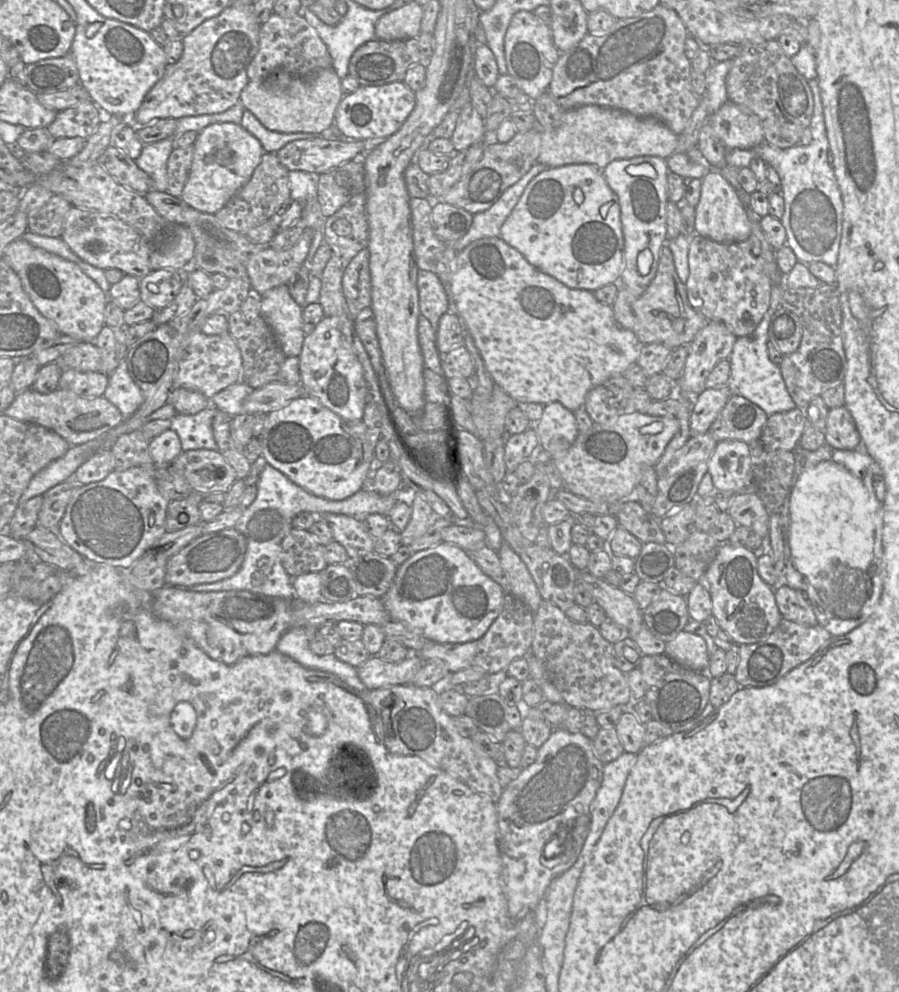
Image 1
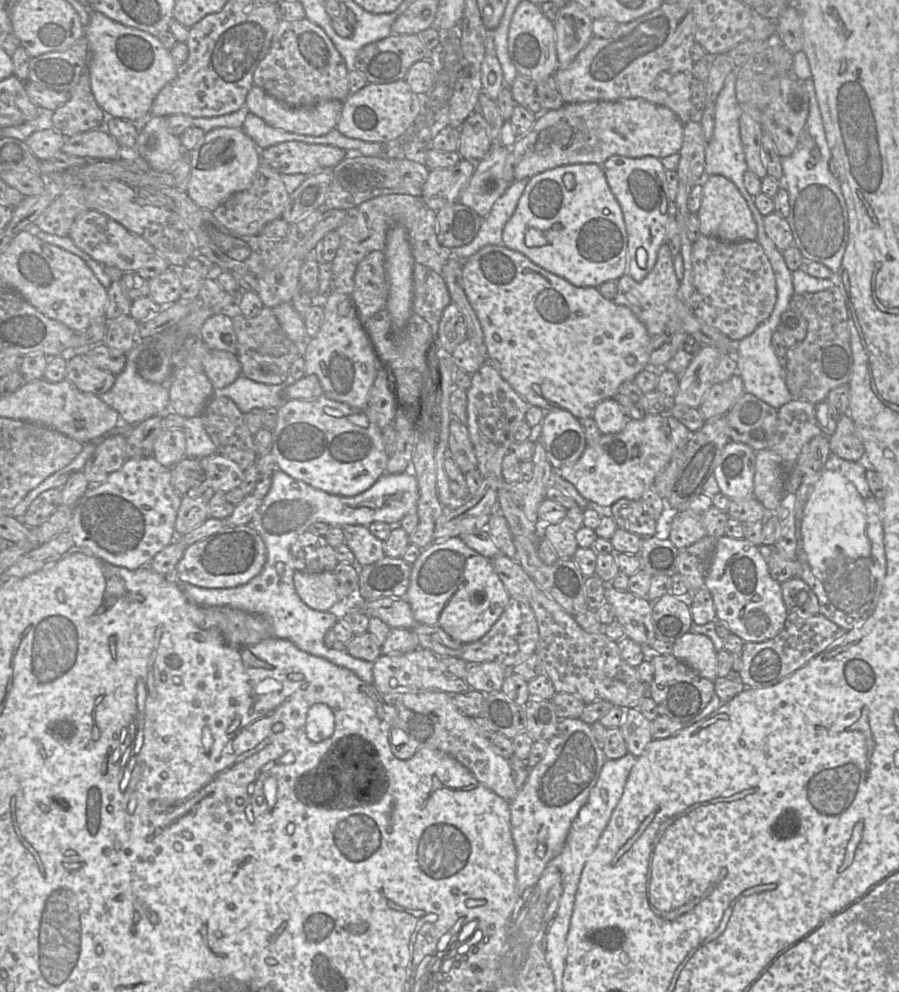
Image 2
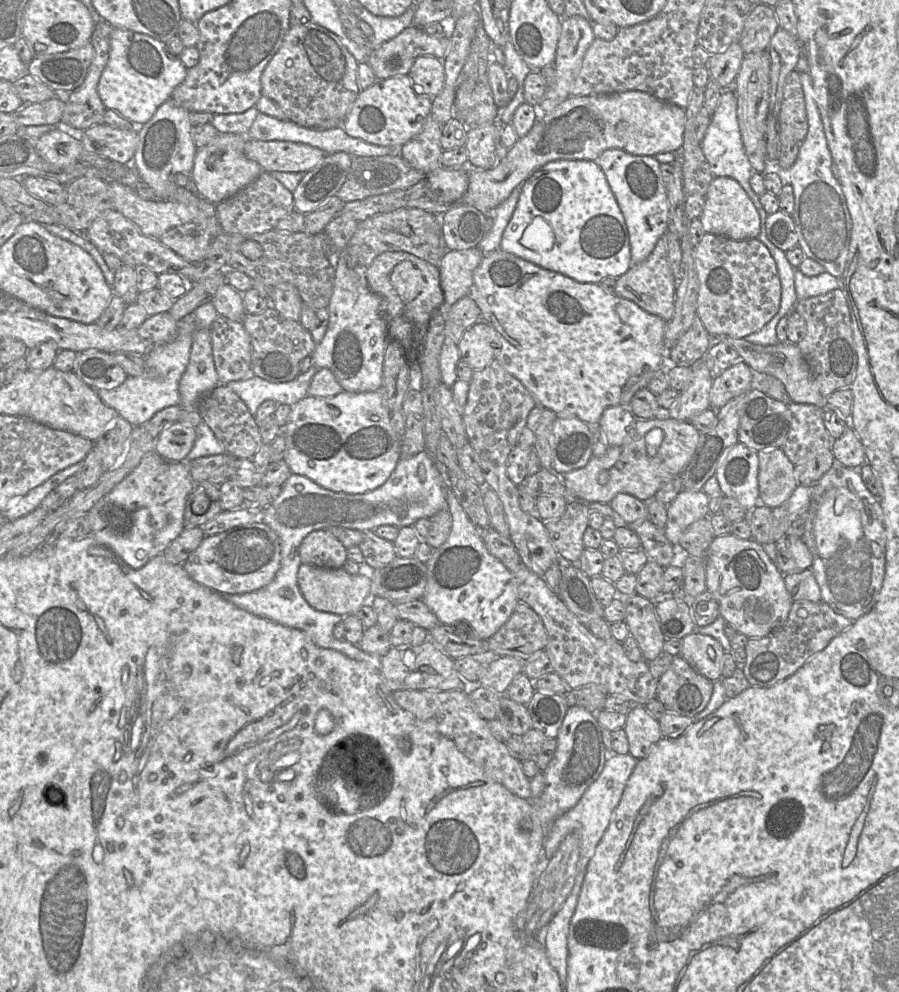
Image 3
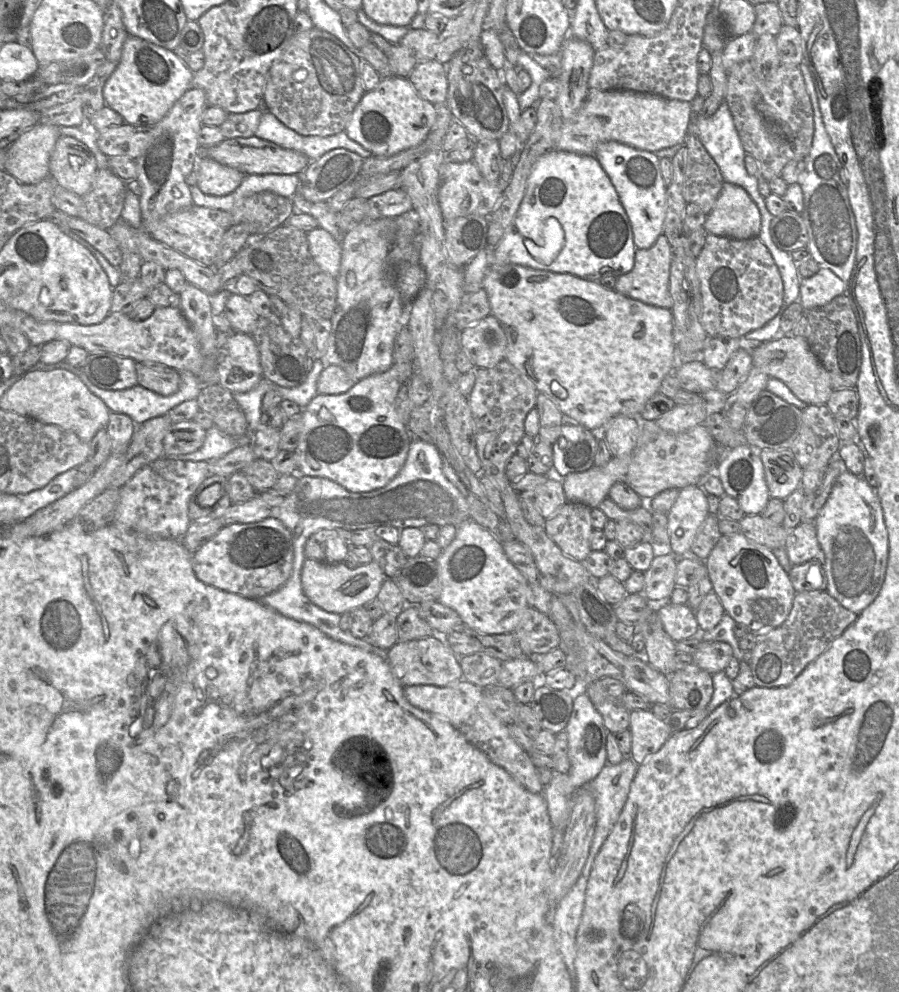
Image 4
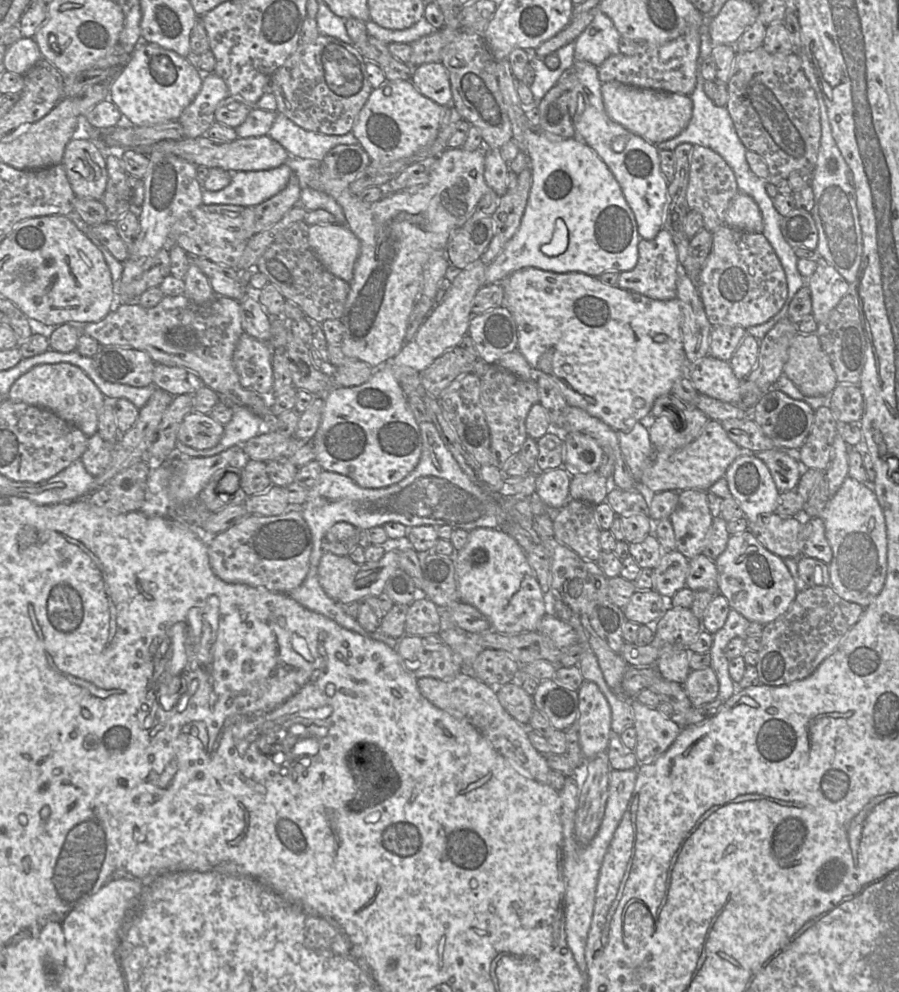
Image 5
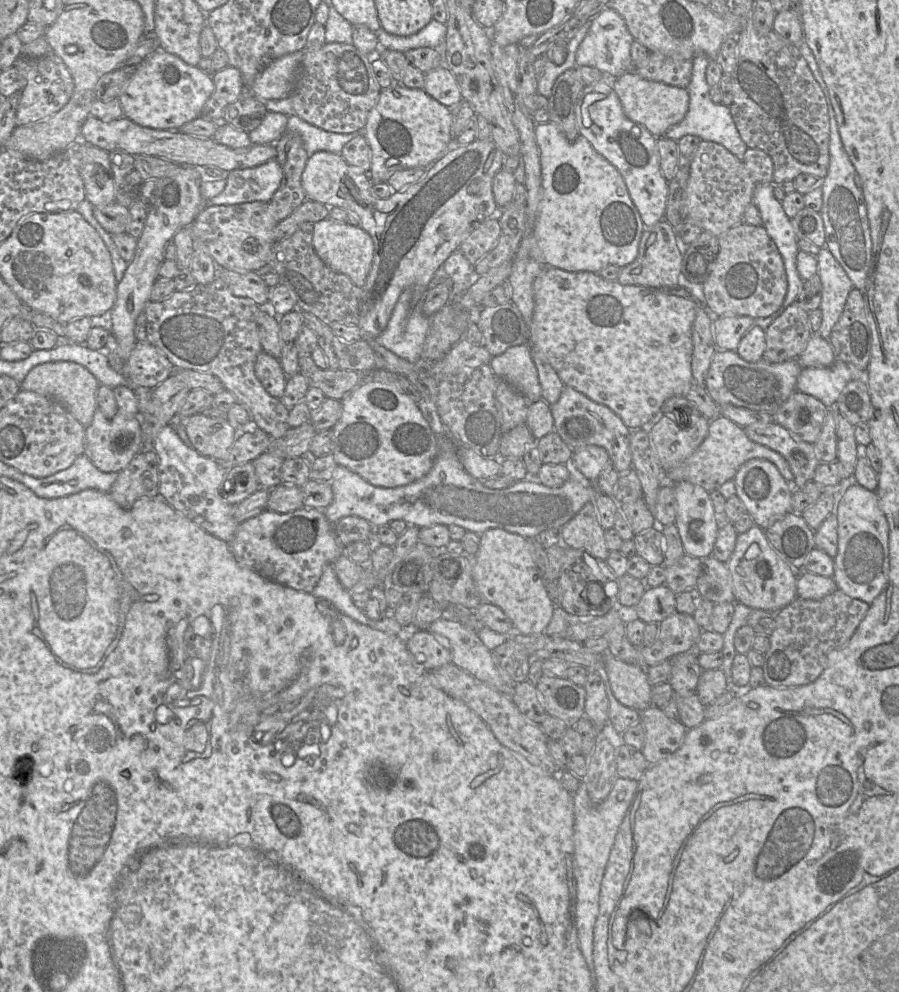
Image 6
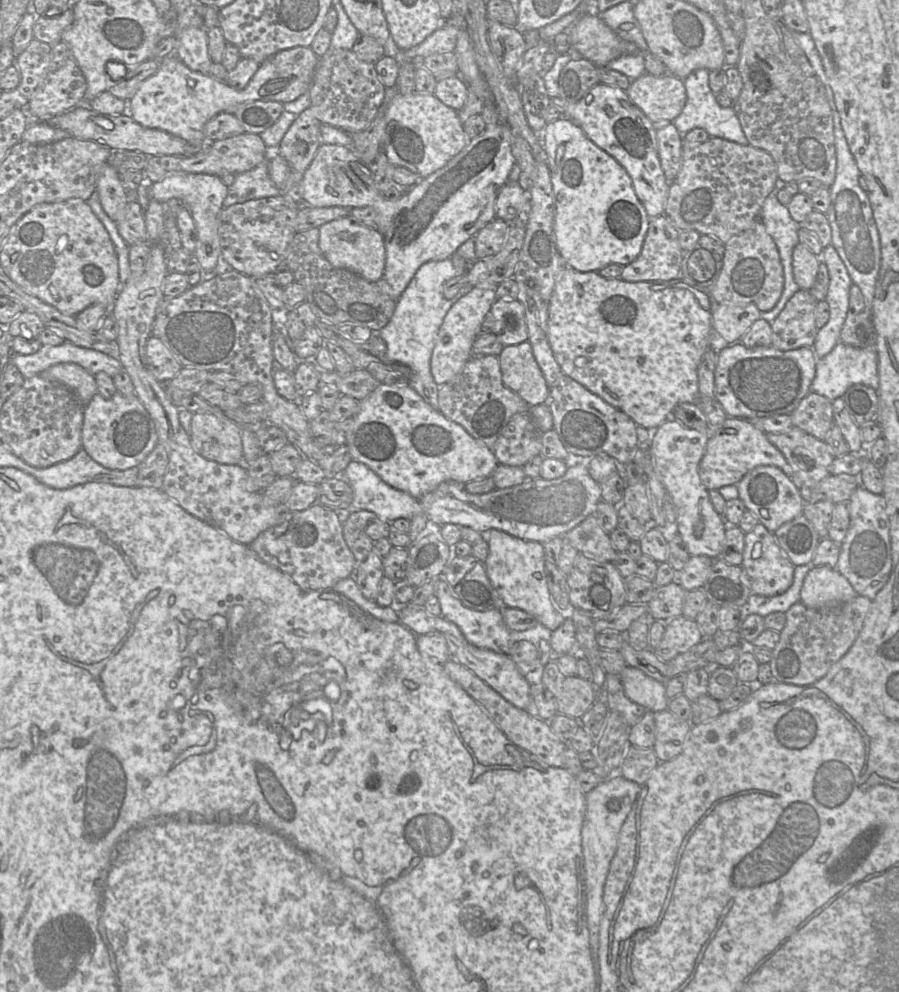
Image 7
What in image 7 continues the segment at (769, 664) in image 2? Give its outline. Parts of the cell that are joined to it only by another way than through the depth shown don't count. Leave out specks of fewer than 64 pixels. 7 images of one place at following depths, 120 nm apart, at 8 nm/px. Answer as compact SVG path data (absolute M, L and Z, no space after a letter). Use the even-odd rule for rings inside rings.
M856 596L842 604L829 604L811 609L798 602L786 612L786 623L772 650L770 661L774 682L808 686L822 679L830 668L844 657L860 634L872 600Z

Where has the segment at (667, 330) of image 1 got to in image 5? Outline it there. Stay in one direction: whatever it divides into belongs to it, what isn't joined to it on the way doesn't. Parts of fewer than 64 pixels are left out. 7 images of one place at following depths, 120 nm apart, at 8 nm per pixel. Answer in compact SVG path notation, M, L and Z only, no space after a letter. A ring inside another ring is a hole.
M662 228L652 240L640 239L638 262L630 271L620 272L617 287L630 290L655 300L671 300L677 297L678 254L670 233ZM816 332L798 333L790 342L783 375L805 396L829 396L837 379Z

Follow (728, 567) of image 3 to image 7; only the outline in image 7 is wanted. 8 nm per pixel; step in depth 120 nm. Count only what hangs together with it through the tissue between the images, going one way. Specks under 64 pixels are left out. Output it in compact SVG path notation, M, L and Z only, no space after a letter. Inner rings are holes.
M760 524L745 533L745 547L743 551L742 568L750 581L752 594L774 596L785 592L792 584L795 566L780 547L774 534Z

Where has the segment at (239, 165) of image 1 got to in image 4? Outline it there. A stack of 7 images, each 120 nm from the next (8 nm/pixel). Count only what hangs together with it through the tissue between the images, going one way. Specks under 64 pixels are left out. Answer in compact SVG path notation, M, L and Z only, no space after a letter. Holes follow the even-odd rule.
M201 153L197 185L207 195L225 196L232 193L243 181L245 174L223 165Z

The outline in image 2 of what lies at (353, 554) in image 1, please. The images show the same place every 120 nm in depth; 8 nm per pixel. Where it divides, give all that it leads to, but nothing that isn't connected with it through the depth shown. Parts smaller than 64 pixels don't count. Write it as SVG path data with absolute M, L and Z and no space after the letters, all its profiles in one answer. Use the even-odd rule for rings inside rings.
M364 525L342 526L345 544L354 554L356 565L363 567L385 556L383 541L375 537Z

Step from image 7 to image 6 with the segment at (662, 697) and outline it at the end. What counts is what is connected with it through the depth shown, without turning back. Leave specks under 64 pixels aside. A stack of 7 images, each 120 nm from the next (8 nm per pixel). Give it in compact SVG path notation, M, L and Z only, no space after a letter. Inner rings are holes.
M606 653L604 667L615 698L624 706L644 711L652 705L652 685L646 668L621 661Z

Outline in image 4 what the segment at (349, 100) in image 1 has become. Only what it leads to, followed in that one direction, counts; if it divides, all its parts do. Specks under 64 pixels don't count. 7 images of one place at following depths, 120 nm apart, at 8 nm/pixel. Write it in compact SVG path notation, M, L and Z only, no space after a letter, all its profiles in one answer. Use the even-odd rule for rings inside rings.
M391 76L382 78L373 90L365 92L345 132L374 156L389 157L423 142L435 119L435 106L418 94L408 78Z

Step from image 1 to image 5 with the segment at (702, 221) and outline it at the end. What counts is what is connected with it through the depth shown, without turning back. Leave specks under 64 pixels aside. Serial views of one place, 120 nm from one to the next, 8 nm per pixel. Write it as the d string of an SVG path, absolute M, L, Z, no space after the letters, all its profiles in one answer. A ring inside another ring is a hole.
M739 192L731 201L726 213L725 224L747 232L763 232L763 218L754 199Z

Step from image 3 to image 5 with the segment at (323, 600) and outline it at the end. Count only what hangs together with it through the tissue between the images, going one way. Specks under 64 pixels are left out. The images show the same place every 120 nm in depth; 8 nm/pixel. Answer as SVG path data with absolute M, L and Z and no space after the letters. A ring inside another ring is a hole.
M393 549L387 550L377 562L364 564L354 563L348 556L339 556L326 552L318 566L318 580L324 592L335 602L344 605L359 601L368 596L378 597L390 576L398 568L398 555Z

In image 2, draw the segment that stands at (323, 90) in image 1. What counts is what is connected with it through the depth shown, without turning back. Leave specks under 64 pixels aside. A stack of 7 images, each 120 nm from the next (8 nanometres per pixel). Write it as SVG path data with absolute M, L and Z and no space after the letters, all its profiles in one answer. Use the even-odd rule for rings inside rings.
M254 84L246 97L245 104L251 113L261 117L273 127L301 135L321 136L337 126L343 101L329 100L315 106L293 107L280 102L266 93L263 88Z

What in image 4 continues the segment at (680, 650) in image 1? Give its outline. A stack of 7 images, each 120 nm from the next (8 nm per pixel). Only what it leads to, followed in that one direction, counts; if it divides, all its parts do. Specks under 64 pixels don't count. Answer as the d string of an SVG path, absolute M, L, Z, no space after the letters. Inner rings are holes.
M701 641L692 657L693 664L713 675L725 670L733 657L733 649L726 642Z

